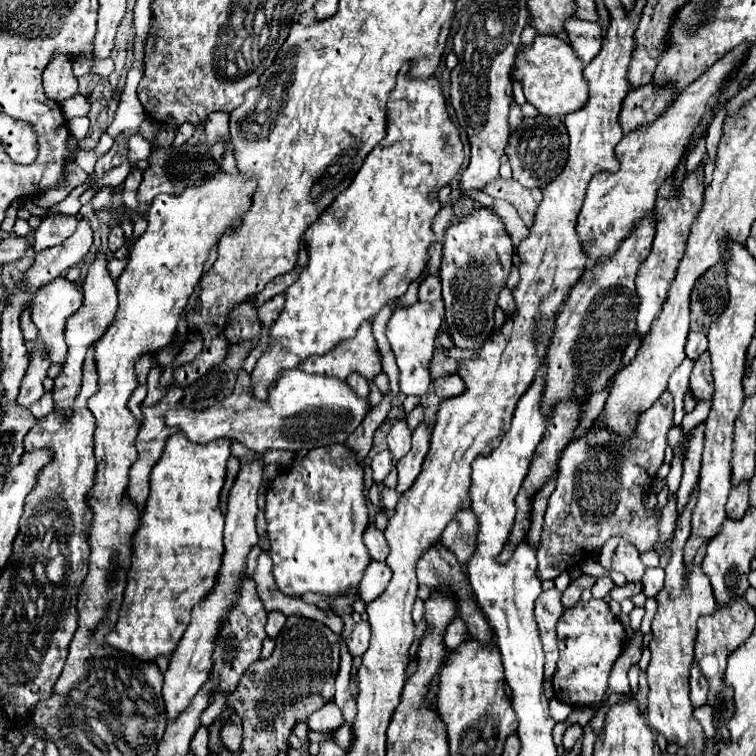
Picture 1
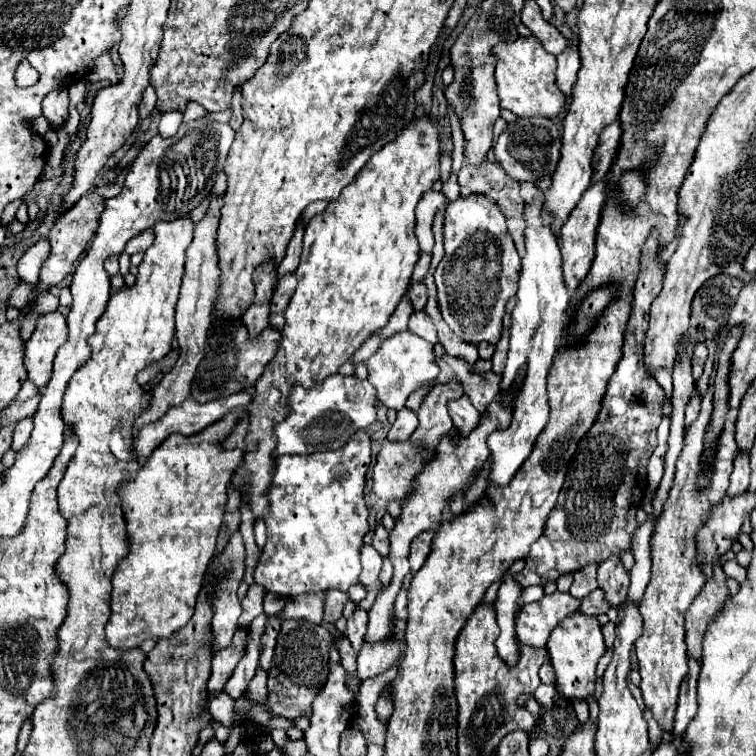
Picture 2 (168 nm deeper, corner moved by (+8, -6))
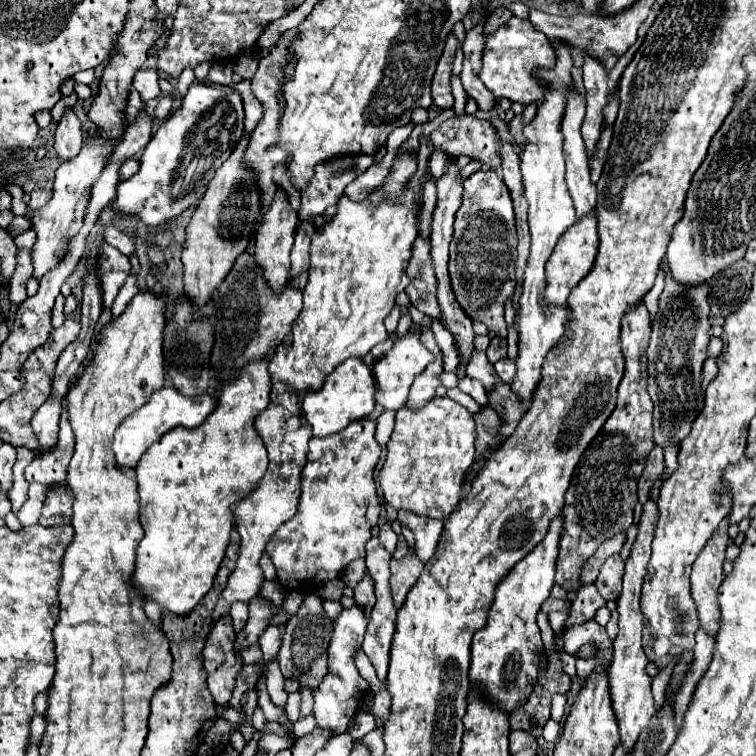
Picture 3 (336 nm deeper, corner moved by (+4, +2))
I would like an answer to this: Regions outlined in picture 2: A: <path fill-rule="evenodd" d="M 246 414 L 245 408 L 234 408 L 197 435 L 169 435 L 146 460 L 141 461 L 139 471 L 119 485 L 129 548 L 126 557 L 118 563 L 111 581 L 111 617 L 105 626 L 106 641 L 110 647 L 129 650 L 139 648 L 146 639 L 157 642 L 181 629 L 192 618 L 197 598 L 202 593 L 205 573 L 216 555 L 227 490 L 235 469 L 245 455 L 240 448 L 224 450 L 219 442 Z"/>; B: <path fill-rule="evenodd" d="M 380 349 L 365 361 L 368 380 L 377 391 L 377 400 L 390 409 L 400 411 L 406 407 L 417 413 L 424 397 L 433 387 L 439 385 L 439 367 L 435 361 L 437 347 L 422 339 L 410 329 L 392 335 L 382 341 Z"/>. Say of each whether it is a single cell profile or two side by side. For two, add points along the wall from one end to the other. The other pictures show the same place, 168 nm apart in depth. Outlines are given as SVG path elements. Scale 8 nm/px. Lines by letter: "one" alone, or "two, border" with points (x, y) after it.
A: one
B: two, border (436, 378), (432, 378), (414, 390), (405, 400), (403, 404), (405, 406)

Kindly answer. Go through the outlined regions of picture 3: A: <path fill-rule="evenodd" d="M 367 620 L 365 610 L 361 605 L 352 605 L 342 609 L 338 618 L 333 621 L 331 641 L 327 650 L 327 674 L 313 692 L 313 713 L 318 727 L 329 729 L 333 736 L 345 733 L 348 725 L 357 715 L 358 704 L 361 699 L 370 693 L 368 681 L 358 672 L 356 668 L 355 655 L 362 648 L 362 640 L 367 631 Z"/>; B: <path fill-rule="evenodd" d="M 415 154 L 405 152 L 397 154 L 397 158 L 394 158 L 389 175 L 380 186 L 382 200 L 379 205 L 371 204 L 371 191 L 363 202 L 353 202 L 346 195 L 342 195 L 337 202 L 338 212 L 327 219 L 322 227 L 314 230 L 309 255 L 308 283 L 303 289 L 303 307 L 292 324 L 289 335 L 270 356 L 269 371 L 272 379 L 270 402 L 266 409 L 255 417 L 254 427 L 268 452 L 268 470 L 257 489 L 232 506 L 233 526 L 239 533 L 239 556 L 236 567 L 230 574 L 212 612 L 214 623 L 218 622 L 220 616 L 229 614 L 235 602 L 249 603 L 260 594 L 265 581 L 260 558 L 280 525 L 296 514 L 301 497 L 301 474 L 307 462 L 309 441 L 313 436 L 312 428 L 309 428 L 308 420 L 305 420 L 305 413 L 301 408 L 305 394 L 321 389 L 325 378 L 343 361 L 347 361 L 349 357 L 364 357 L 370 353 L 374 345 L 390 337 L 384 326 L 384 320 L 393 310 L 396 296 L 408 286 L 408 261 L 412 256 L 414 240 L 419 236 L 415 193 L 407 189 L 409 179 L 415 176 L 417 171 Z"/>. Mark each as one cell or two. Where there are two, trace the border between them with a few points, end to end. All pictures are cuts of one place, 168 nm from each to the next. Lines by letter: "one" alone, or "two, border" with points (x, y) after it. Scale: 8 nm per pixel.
A: one
B: one

